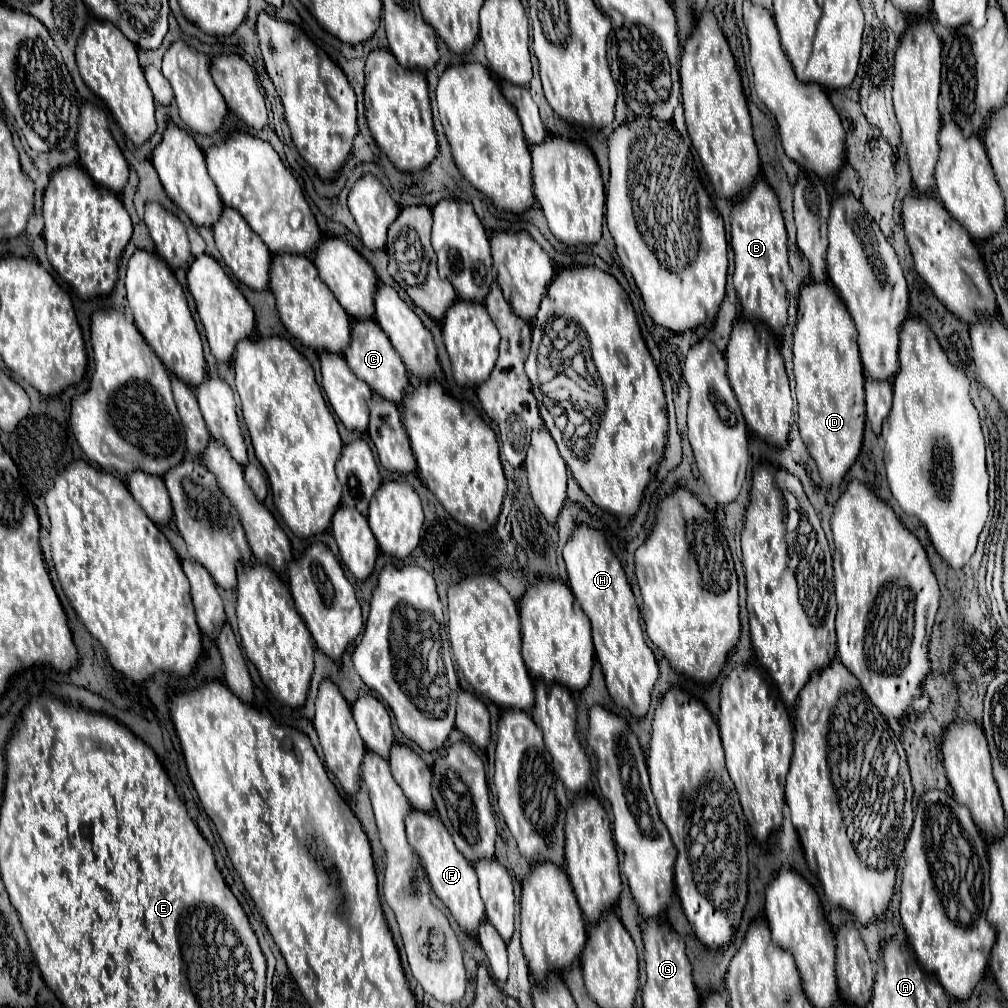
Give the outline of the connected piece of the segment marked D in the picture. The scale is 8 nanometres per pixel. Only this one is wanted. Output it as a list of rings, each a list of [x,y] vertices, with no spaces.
[[[823,283],[803,287],[797,307],[797,329],[793,335],[795,395],[799,431],[815,459],[819,475],[829,485],[839,485],[855,463],[863,441],[865,425],[865,377],[857,349],[857,329],[845,303]]]

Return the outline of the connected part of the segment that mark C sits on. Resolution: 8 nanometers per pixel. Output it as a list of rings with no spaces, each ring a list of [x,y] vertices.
[[[353,321],[353,335],[351,335],[351,343],[343,353],[347,365],[351,367],[351,371],[363,379],[373,393],[381,395],[383,399],[389,399],[391,403],[401,403],[401,399],[407,395],[407,387],[411,385],[411,377],[403,365],[403,361],[399,359],[397,351],[393,349],[393,345],[389,343],[389,339],[385,337],[385,333],[381,331],[381,327],[371,321]]]

